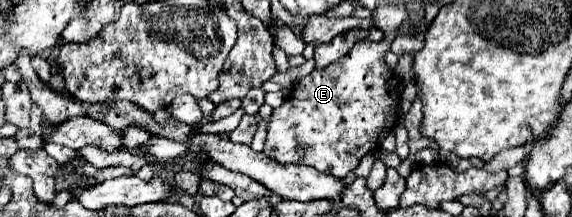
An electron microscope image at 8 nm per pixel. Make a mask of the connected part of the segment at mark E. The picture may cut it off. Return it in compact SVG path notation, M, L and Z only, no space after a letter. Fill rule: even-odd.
M387 29L383 41L379 43L357 41L341 61L331 63L323 71L313 71L307 77L303 77L295 85L293 93L283 101L283 105L273 109L273 115L265 119L267 141L263 153L275 161L303 163L335 177L345 177L347 173L355 171L361 157L379 149L383 139L389 131L395 129L399 119L399 83L383 59L393 39L395 31Z

